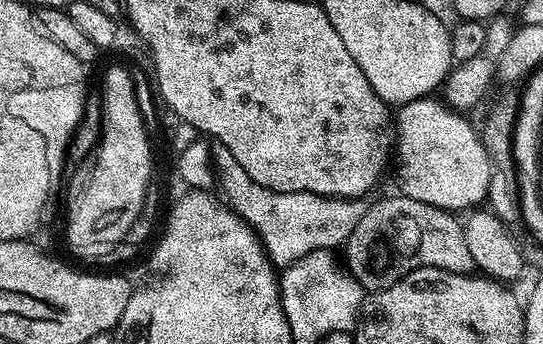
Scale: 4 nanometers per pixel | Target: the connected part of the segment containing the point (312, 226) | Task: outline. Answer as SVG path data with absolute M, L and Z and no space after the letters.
M214 142L211 146L211 161L214 178L219 183L224 200L228 207L239 218L246 221L251 230L259 237L264 251L272 264L279 269L284 269L296 263L315 250L334 250L344 246L350 233L357 227L361 218L368 209L368 202L363 199L337 199L334 196L311 194L308 191L277 191L268 186L260 185L253 181L253 177L246 173L238 164L236 157L230 153L225 145Z

